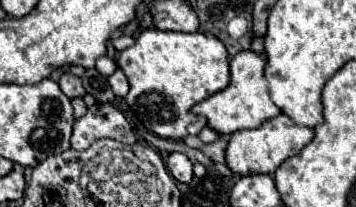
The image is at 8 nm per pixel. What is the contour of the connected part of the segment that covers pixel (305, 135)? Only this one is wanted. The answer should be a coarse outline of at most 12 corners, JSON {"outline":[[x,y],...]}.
{"outline":[[288,115],[232,133],[232,173],[272,175],[312,139]]}

